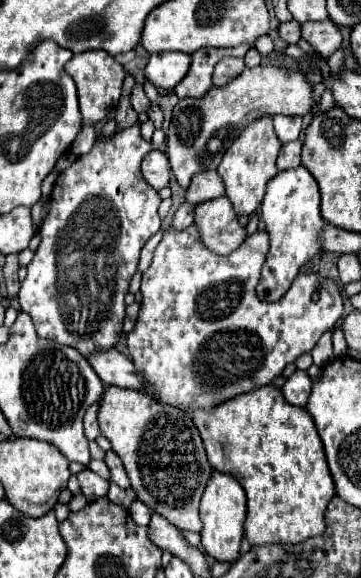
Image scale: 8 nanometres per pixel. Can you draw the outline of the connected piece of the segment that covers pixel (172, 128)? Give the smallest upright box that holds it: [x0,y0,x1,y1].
[167,53,321,189]

